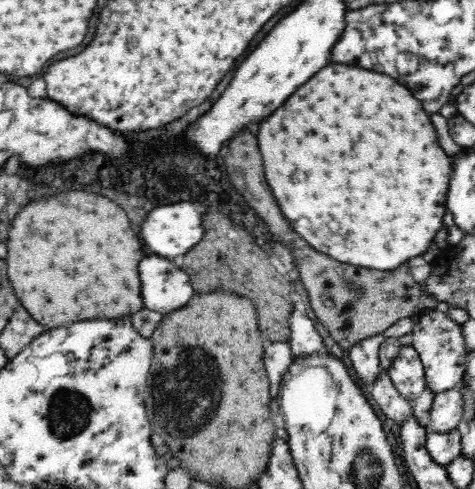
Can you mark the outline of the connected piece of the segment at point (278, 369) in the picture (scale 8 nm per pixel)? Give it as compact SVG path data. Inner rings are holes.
M271 342L268 347L265 347L264 353L265 369L267 369L271 387L271 397L277 399L283 375L289 371L289 366L294 361L291 355L290 342Z

